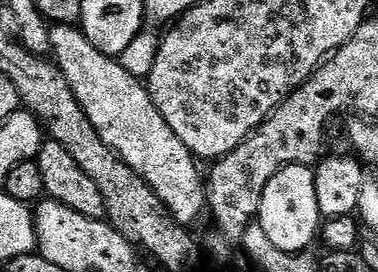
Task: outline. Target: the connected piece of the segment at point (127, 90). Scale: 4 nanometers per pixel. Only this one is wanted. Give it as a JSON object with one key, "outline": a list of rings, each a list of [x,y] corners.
{"outline":[[[54,25],[50,30],[50,41],[50,52],[54,64],[58,66],[64,79],[68,79],[68,87],[72,87],[72,95],[76,95],[76,103],[80,103],[92,127],[96,127],[96,135],[104,139],[110,152],[115,153],[140,179],[144,179],[144,183],[148,183],[152,191],[156,191],[156,195],[175,221],[190,227],[193,226],[193,221],[201,219],[202,213],[204,217],[208,209],[208,202],[203,174],[202,177],[198,174],[199,162],[194,154],[188,151],[188,147],[184,147],[184,143],[176,139],[176,131],[172,131],[172,127],[164,123],[164,115],[156,111],[156,103],[152,103],[149,88],[139,78],[124,71],[121,60],[92,47],[92,43],[86,38],[81,28],[72,25]]]}

